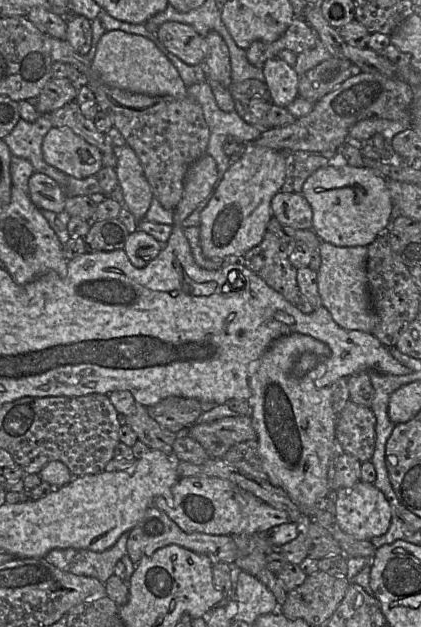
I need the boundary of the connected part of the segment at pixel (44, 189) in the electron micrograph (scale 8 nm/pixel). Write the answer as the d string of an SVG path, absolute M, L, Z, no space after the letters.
M36 172L28 182L30 200L40 209L55 213L65 211L67 196L60 185L51 177Z

